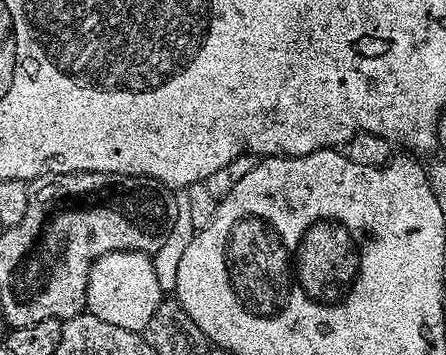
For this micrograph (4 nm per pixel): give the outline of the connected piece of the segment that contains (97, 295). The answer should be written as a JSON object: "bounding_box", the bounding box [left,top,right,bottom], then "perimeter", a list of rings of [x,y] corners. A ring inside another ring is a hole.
{"bounding_box":[86,251,162,332],"perimeter":[[[111,251],[94,261],[86,285],[86,311],[98,317],[98,321],[118,325],[118,329],[143,332],[161,300],[162,292],[151,254],[143,251]]]}

